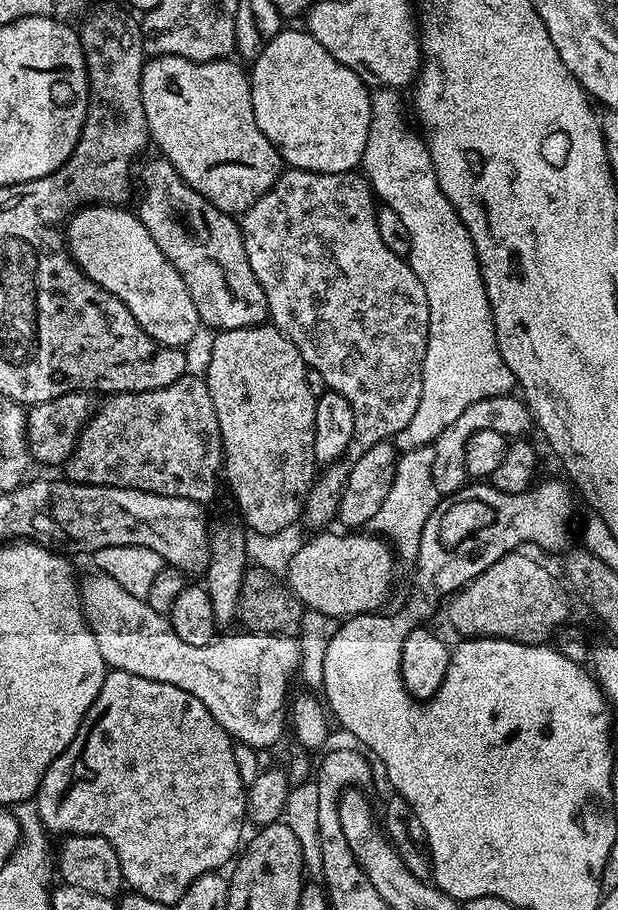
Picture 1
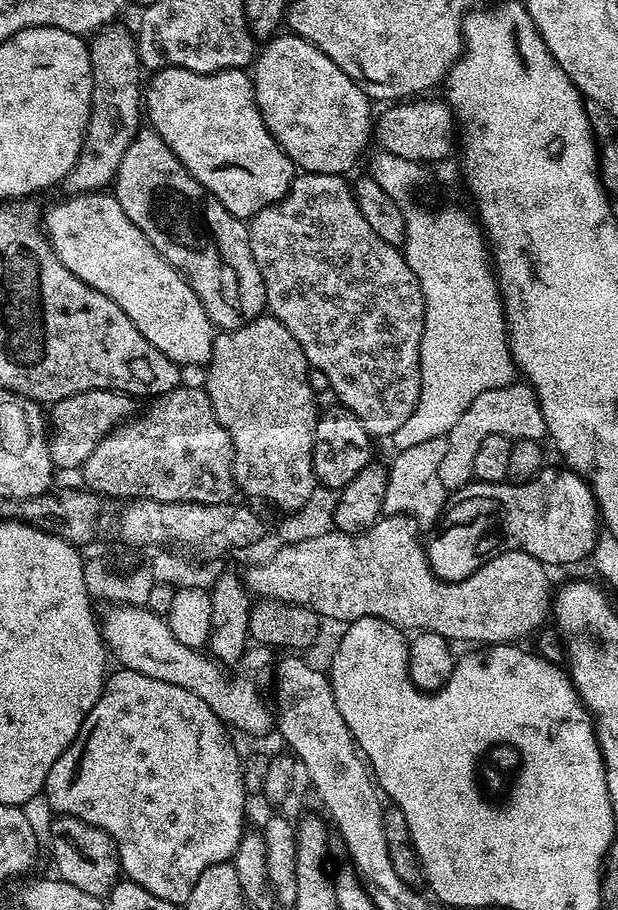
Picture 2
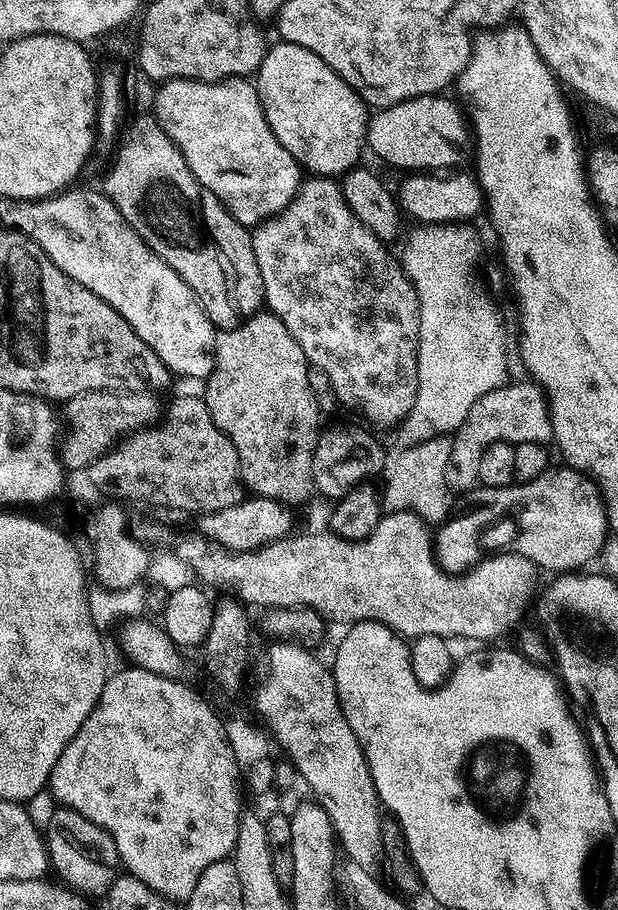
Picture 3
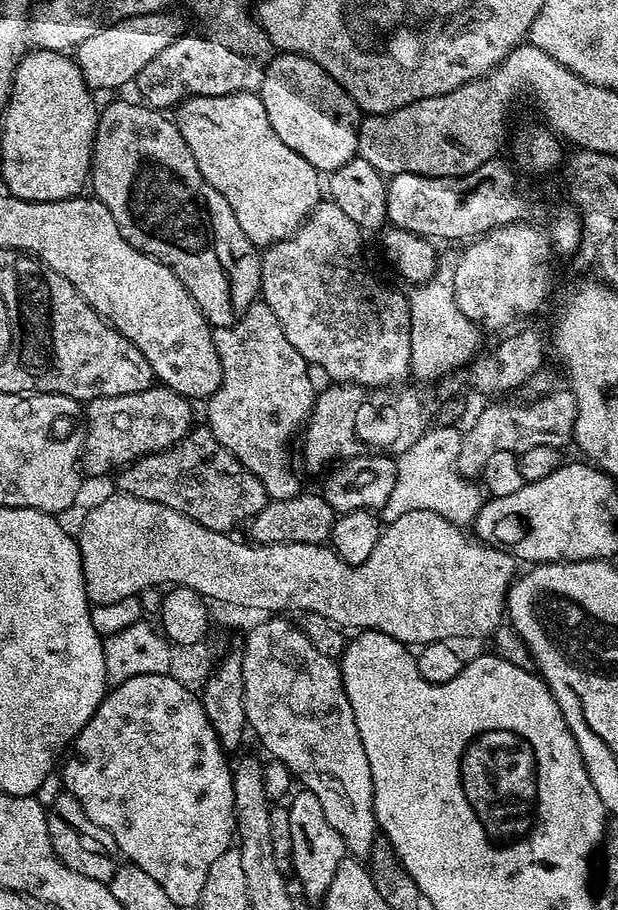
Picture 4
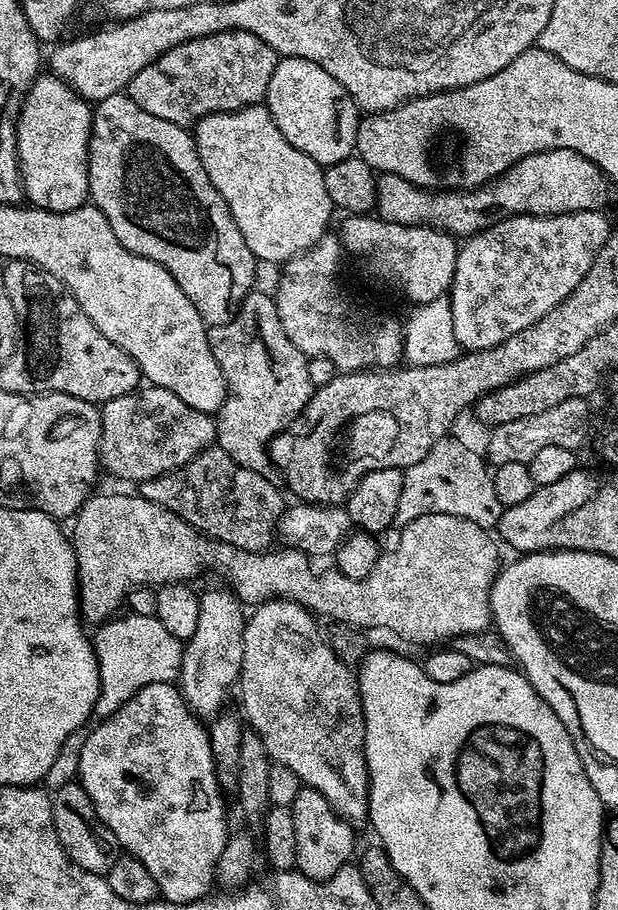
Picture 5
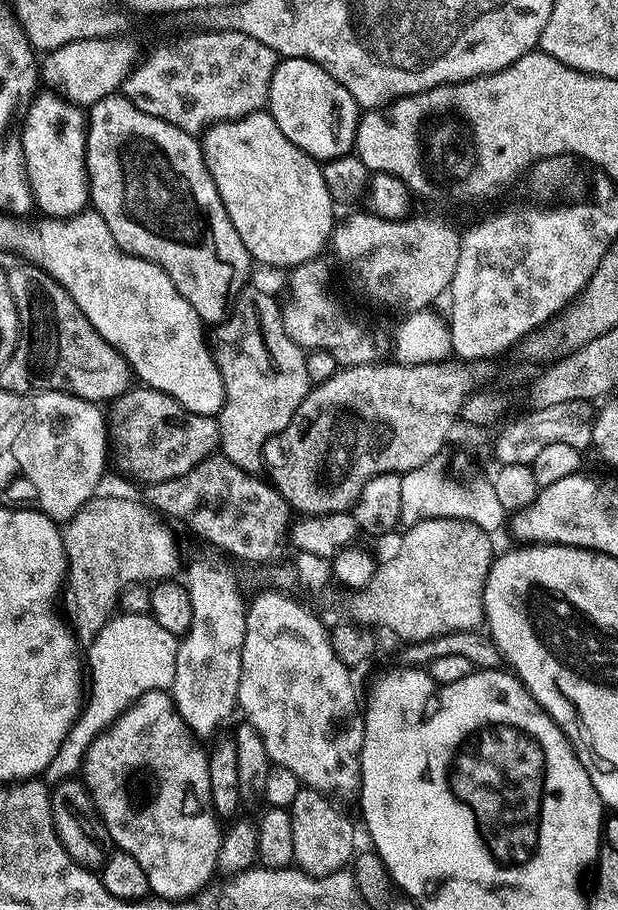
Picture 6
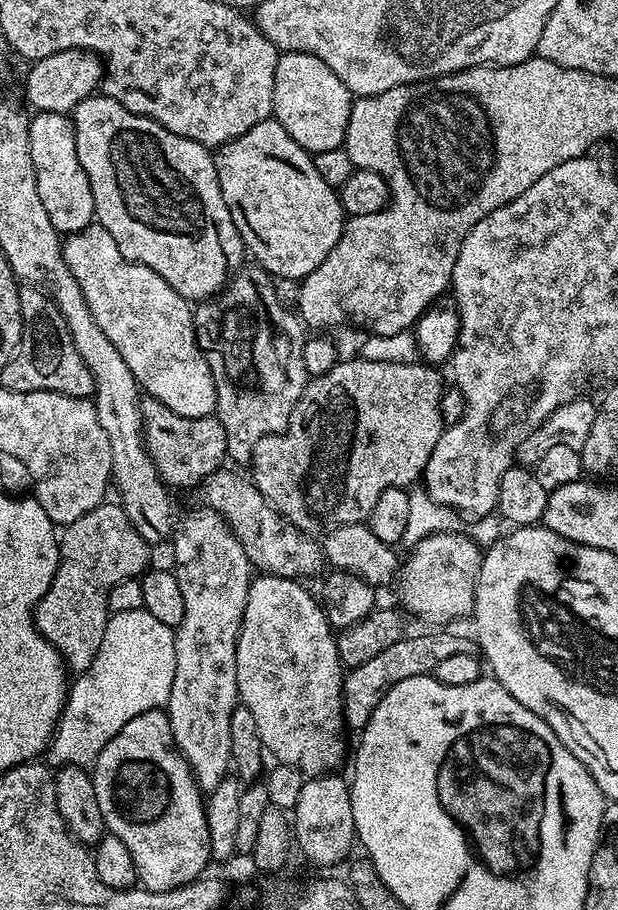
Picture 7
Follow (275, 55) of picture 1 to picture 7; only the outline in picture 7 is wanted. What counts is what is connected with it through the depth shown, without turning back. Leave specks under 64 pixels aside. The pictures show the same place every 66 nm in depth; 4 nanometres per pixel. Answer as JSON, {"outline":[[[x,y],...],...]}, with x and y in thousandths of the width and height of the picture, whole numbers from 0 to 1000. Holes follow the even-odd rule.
{"outline":[[[461,57],[455,60],[450,73],[443,77],[443,112],[440,113],[440,127],[502,169],[521,165],[540,165],[555,159],[560,152],[560,138],[566,134],[566,121],[570,120],[571,104],[563,96],[515,64],[508,64],[494,57]]]}

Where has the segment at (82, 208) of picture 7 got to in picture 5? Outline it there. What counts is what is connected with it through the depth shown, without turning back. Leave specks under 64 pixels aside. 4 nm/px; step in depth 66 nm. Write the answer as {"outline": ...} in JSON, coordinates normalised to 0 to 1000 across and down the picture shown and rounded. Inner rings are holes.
{"outline":[[[83,81],[60,82],[26,131],[26,168],[32,175],[32,199],[39,202],[44,223],[53,229],[73,229],[83,233],[105,233],[131,229],[142,214],[142,157],[149,151],[152,119],[134,110],[104,88]]]}

